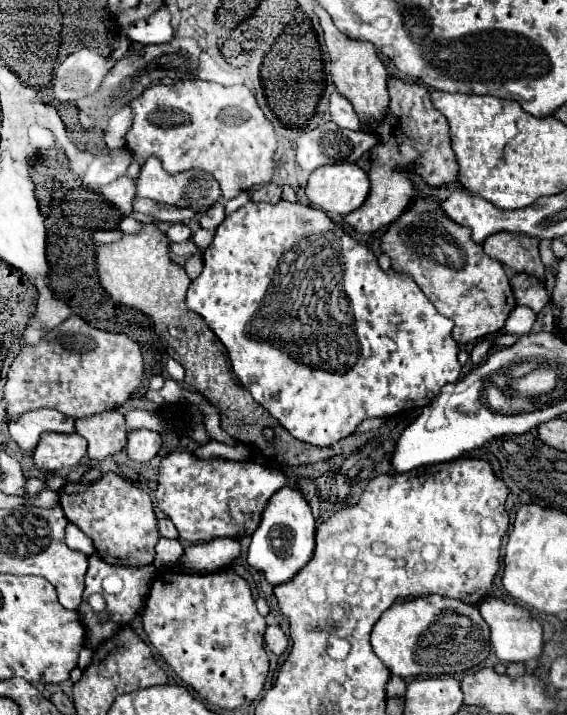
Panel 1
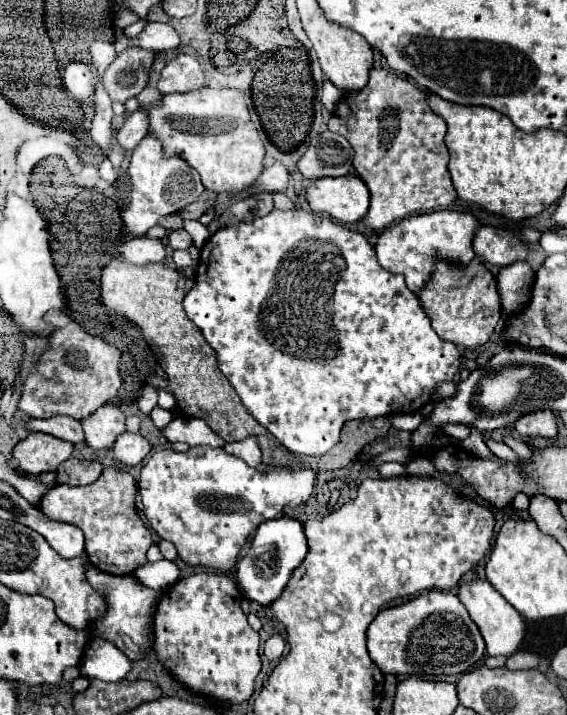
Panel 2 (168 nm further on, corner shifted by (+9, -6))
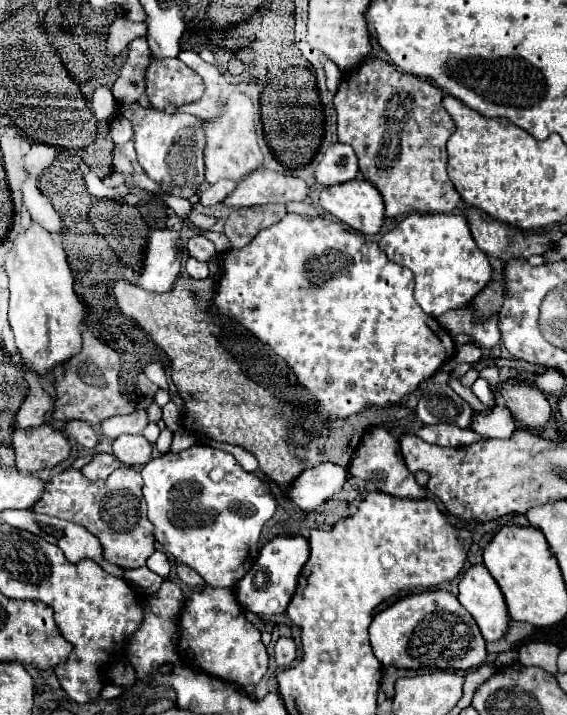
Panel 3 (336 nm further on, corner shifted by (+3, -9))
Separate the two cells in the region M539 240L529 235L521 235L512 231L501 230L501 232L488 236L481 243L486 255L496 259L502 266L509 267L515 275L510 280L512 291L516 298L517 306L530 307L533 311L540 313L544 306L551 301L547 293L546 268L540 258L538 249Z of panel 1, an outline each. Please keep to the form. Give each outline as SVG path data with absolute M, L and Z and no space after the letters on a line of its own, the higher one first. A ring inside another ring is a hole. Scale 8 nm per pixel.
M501 230L488 236L481 245L486 255L509 267L515 274L524 273L546 284L546 268L540 258L538 243L535 237Z
M515 274L510 283L517 306L530 307L537 314L551 301L548 298L545 284L541 284L540 280L530 277L530 275Z

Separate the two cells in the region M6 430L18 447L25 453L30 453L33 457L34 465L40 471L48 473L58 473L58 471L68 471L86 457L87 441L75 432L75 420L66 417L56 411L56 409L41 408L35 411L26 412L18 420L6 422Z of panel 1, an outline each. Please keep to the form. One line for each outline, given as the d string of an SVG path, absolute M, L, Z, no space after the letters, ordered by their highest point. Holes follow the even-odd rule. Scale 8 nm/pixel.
M50 408L26 412L18 420L6 422L6 424L8 426L5 431L25 453L34 451L40 436L44 433L75 433L75 420Z
M58 432L44 433L40 436L36 448L30 453L34 465L40 471L58 473L68 471L86 457L87 441L78 433L62 434Z

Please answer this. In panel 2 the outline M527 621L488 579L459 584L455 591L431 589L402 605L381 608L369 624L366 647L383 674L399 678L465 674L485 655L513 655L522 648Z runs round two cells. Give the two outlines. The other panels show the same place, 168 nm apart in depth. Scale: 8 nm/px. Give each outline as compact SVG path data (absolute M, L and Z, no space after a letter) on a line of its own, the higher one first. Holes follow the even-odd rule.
M473 579L470 583L459 584L455 589L459 601L467 609L469 616L477 625L486 645L486 655L513 655L522 648L527 621L519 614L513 605L509 604L498 591L493 588L488 579Z
M436 588L402 605L381 608L367 628L366 647L383 674L399 678L465 674L486 655L481 632L455 591Z

